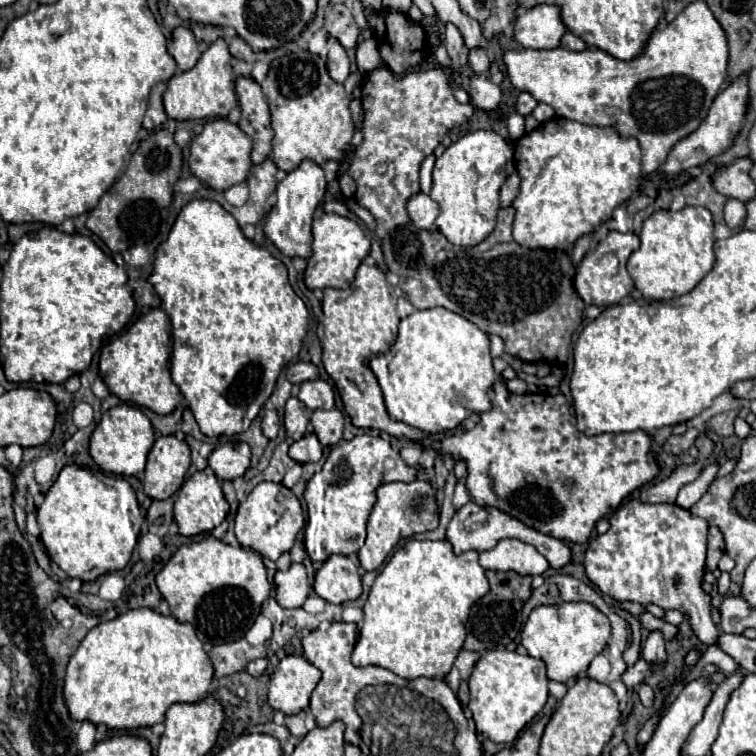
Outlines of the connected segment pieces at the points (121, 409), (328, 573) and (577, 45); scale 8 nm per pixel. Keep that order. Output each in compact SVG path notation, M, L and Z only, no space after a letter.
M120 404L110 408L98 422L96 430L92 432L90 456L104 472L110 472L116 476L136 476L144 470L146 456L152 444L154 444L154 430L150 420L136 406Z
M332 554L316 572L314 590L330 604L344 604L362 594L358 566L342 554Z
M566 32L566 34L562 36L562 44L560 44L560 46L566 48L566 50L584 50L584 48L586 48L586 42L584 42L582 38L578 38L576 34Z

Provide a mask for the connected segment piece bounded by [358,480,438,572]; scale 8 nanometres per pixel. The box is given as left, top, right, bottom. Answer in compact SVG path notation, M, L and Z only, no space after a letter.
M414 480L410 484L404 484L404 482L382 484L378 488L376 496L378 496L378 500L368 518L368 536L366 536L364 546L358 550L360 566L366 572L378 570L382 566L382 562L386 560L386 556L392 552L392 548L402 538L410 538L414 534L422 534L422 532L434 530L438 526L436 492L424 480Z

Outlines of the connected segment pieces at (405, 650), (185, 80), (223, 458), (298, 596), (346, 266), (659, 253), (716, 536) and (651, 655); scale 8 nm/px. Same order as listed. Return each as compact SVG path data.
M410 540L390 558L390 562L372 584L372 590L364 604L364 620L360 626L360 638L352 654L352 664L380 666L406 680L414 680L420 676L444 678L450 672L458 652L462 650L470 608L486 592L488 580L484 568L478 564L478 552L470 550L456 556L448 540Z
M218 38L202 54L198 64L192 70L186 70L168 80L168 90L164 92L164 108L172 120L202 120L202 118L226 118L232 108L238 106L234 94L234 76L230 66L228 44Z
M244 442L218 446L208 458L210 470L218 476L218 480L236 480L242 478L250 468L250 448Z
M292 564L284 572L276 572L276 600L282 608L300 608L310 594L310 580L302 564Z
M322 214L312 224L312 256L308 258L308 266L304 272L304 282L310 290L314 288L348 288L354 280L356 268L370 252L370 240L364 236L362 228L344 216L338 214Z
M686 206L680 212L658 210L654 212L642 226L640 232L640 248L628 258L628 274L632 276L636 288L642 292L646 300L672 300L688 294L712 268L714 264L714 222L706 208L702 206Z
M716 526L709 528L707 536L706 570L714 571L718 568L718 560L725 553L725 544L720 530Z
M650 632L644 648L642 658L652 666L664 666L666 664L666 650L664 650L664 636L660 632Z

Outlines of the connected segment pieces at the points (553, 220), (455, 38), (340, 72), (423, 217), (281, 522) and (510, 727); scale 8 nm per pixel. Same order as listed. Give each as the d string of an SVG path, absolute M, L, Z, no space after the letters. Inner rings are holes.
M552 118L516 140L514 164L520 174L520 194L512 204L516 208L512 228L514 242L522 248L570 252L580 236L596 232L610 220L614 208L624 204L638 190L642 154L634 138L620 138L614 128L596 128L566 118Z
M446 24L446 38L444 38L444 44L446 44L446 50L450 54L450 60L452 60L452 66L458 70L466 64L468 60L468 48L464 46L464 40L458 32L456 26L452 24Z
M328 38L328 74L332 80L336 82L344 82L350 74L350 62L346 56L346 50L340 46L340 42L336 38Z
M418 192L416 196L412 196L406 204L406 210L416 228L424 228L424 230L436 228L434 220L438 216L438 204L428 194Z
M260 482L240 502L236 518L234 518L234 534L240 546L252 548L274 562L280 558L280 554L292 548L294 538L302 526L304 526L304 514L302 514L298 498L292 494L292 490L274 482Z
M488 650L476 662L470 676L468 708L474 716L476 730L492 742L512 744L520 730L544 708L548 700L548 678L542 660L510 650Z

